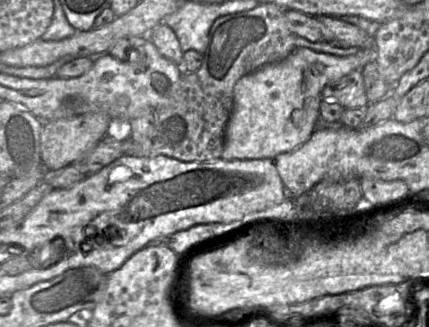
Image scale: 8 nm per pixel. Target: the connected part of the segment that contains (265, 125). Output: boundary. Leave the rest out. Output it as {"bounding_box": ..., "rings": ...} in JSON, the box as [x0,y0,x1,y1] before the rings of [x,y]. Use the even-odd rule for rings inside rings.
{"bounding_box":[221,44,375,159],"rings":[[[373,44],[344,57],[301,47],[295,48],[282,61],[244,75],[234,86],[233,107],[225,127],[221,158],[265,159],[297,149],[317,129],[323,88],[352,71],[361,70],[371,61],[375,61]]]}

